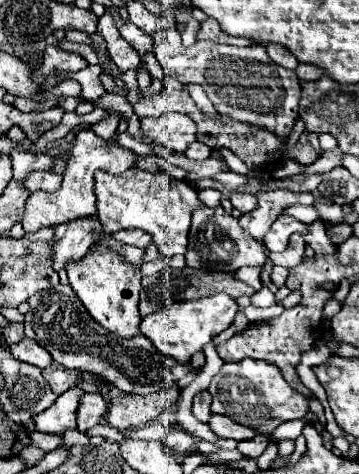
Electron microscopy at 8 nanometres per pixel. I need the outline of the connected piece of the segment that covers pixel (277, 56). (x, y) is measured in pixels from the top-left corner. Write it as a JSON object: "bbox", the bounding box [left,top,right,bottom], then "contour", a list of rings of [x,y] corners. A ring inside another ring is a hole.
{"bbox":[266,43,298,69],"contour":[[[266,43],[266,51],[270,55],[270,59],[280,65],[280,67],[286,67],[286,69],[296,69],[298,67],[298,61],[294,59],[294,55],[290,55],[290,51],[286,51],[284,47],[276,45],[276,43]]]}

